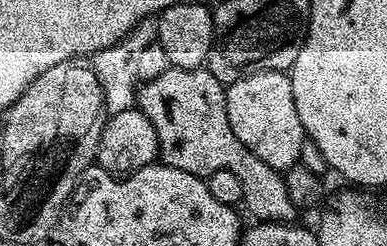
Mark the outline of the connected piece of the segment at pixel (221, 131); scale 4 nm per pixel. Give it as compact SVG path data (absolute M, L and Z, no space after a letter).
M168 67L168 69L161 75L157 75L157 79L149 79L140 84L137 107L149 119L149 123L153 123L153 127L157 131L157 139L159 140L159 157L161 158L162 164L172 165L173 167L177 167L177 171L189 171L189 175L202 178L206 178L208 172L213 169L228 169L229 171L233 171L233 175L237 175L237 179L241 179L241 187L243 188L243 205L245 206L245 209L248 209L248 211L255 216L254 220L256 222L294 222L296 220L295 216L297 216L297 210L293 203L293 199L289 199L289 191L285 188L283 173L278 169L269 167L269 163L257 159L257 155L253 155L253 151L249 151L249 147L245 147L245 143L241 143L241 139L237 139L237 135L233 135L233 127L229 127L229 115L227 114L227 91L224 82L219 82L209 70L210 68L207 67L200 67L198 69L177 69L174 67Z

